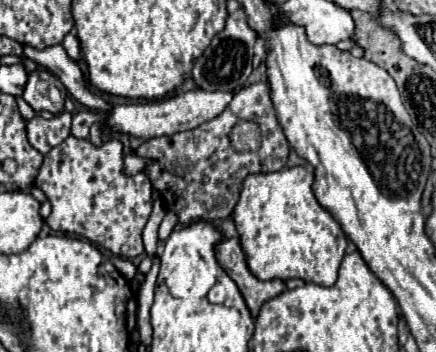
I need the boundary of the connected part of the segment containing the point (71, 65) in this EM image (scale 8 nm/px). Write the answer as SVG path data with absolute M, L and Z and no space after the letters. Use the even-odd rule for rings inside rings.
M24 44L24 56L30 58L30 60L34 60L36 64L48 68L52 74L56 74L60 78L60 82L66 86L66 90L78 102L82 102L86 108L90 108L90 110L104 110L104 112L110 110L110 106L106 104L106 100L102 100L100 96L92 94L86 88L78 64L68 58L68 54L66 54L66 50L62 46L52 46L52 48L36 50L36 48Z

